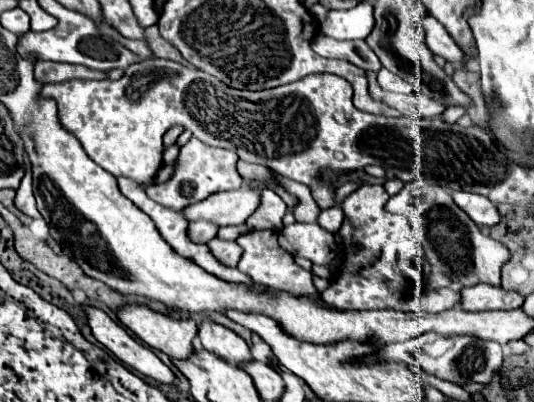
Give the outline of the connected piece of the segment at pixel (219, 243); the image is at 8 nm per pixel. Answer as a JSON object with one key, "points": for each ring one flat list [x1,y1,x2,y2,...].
{"points":[[213,238,207,246,211,248,211,254,225,266,237,266,237,262,243,254,243,248,237,242,229,242,229,240,221,240,221,238]]}

